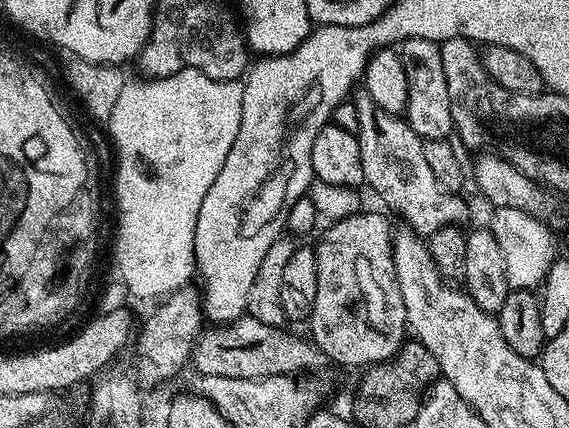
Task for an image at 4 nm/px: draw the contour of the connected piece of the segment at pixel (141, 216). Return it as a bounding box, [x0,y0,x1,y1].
[109,67,243,299]

